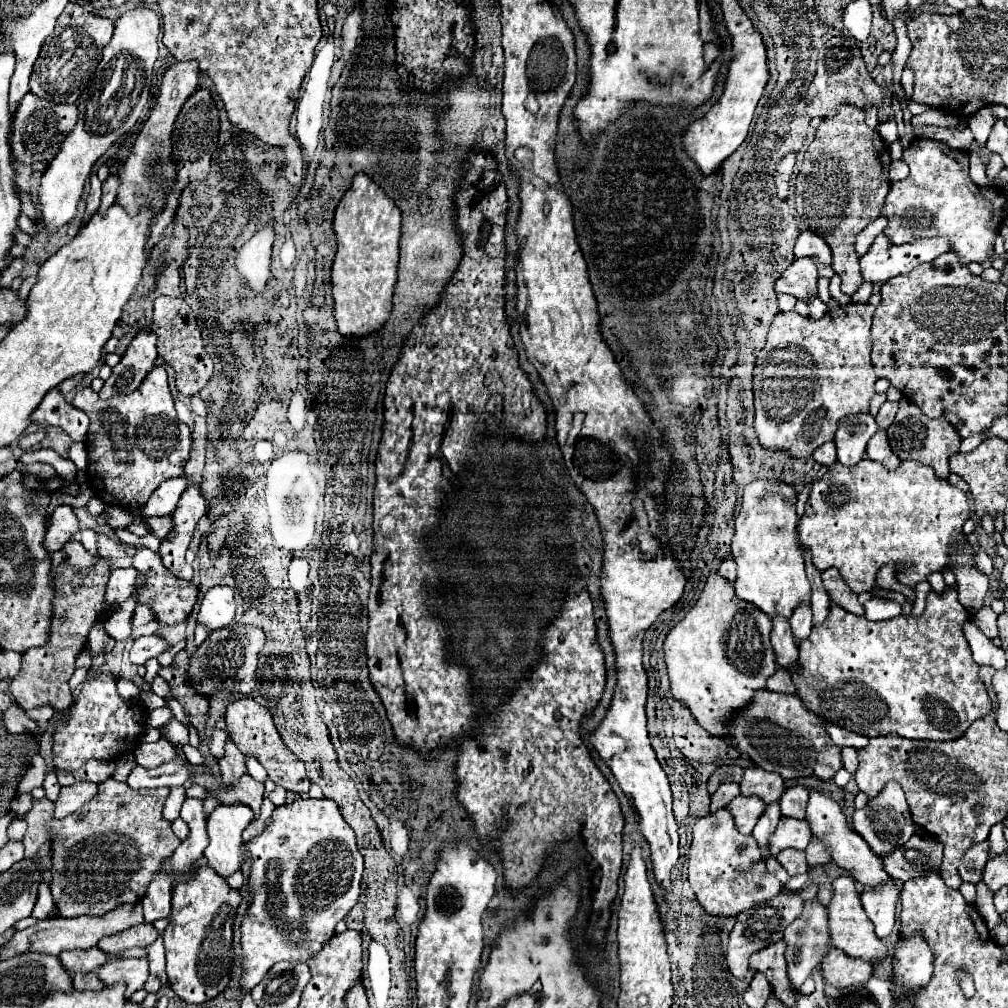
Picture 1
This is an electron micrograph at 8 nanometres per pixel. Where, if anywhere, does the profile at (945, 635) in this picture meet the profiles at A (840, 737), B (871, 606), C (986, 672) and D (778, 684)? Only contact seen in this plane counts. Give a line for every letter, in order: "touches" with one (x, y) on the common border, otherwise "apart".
A: touches (847, 730)
B: touches (881, 620)
C: touches (984, 685)
D: touches (791, 680)

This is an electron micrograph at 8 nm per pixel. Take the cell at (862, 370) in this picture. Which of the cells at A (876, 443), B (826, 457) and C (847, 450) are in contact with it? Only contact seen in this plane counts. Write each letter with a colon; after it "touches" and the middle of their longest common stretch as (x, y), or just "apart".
A: apart
B: touches (820, 445)
C: touches (845, 418)

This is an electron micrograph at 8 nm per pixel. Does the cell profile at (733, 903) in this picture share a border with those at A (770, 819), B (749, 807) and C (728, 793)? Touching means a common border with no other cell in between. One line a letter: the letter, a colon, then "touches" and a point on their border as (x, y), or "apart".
A: touches (758, 848)
B: touches (735, 824)
C: touches (718, 809)

